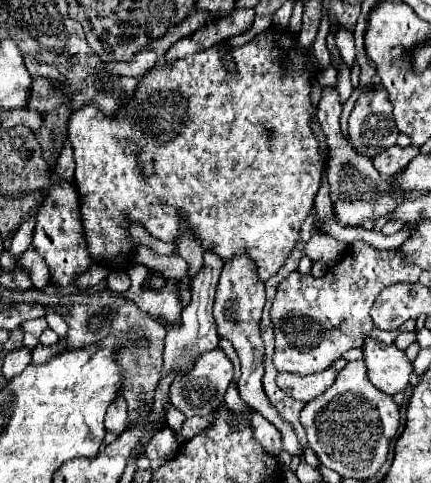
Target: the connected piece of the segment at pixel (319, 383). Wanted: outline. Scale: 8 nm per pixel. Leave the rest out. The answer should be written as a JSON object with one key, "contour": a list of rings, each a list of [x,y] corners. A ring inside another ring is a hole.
{"contour":[[[327,368],[323,372],[309,374],[309,376],[279,372],[275,380],[277,380],[277,386],[287,396],[291,396],[295,400],[301,400],[301,402],[309,402],[311,398],[317,398],[319,394],[323,394],[333,384],[335,376],[337,376],[337,372],[331,370],[331,368]]]}

